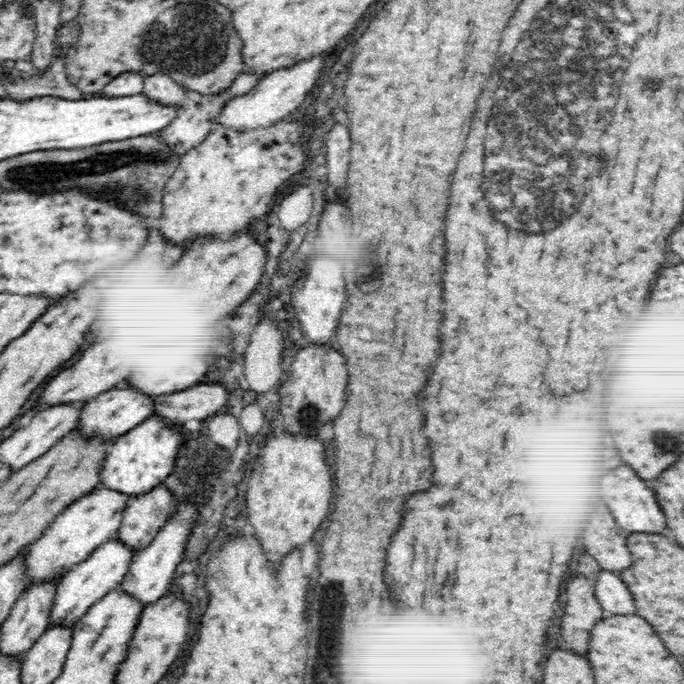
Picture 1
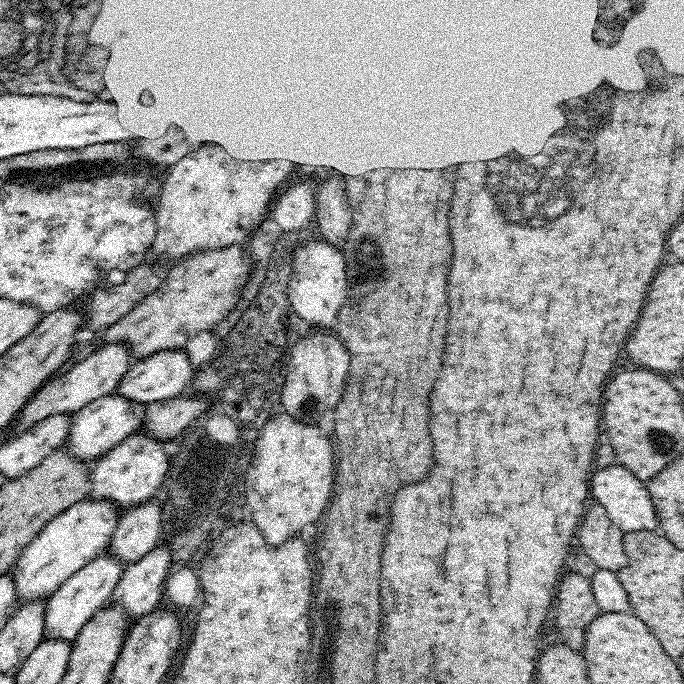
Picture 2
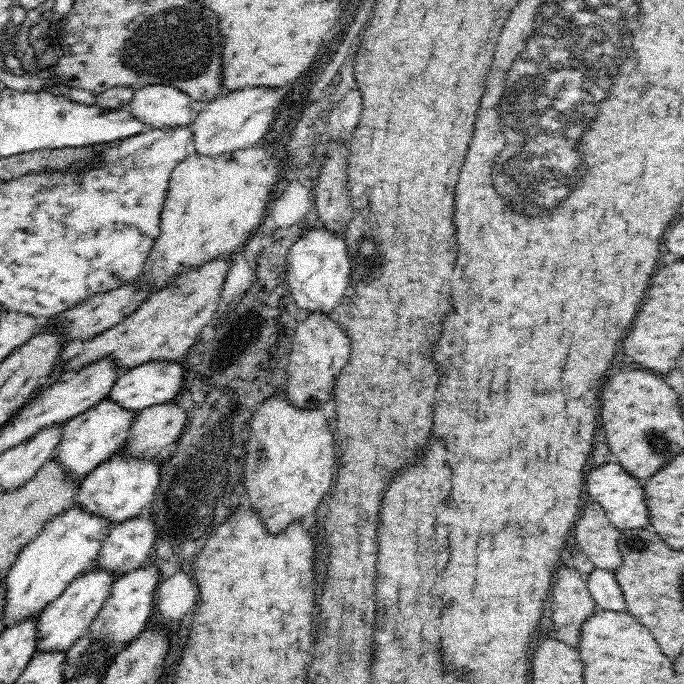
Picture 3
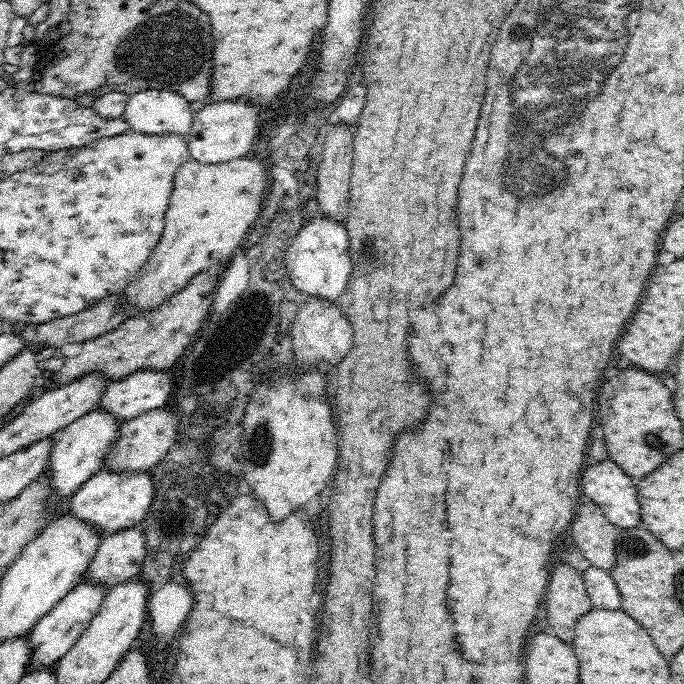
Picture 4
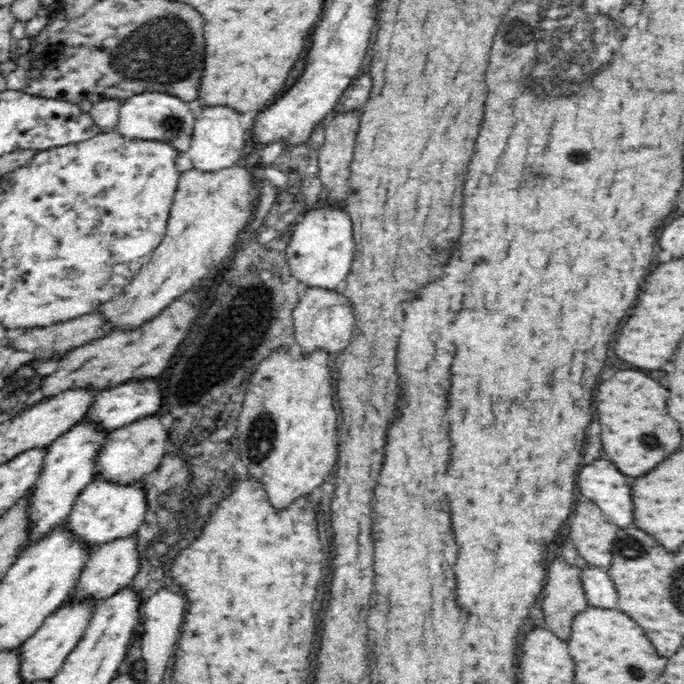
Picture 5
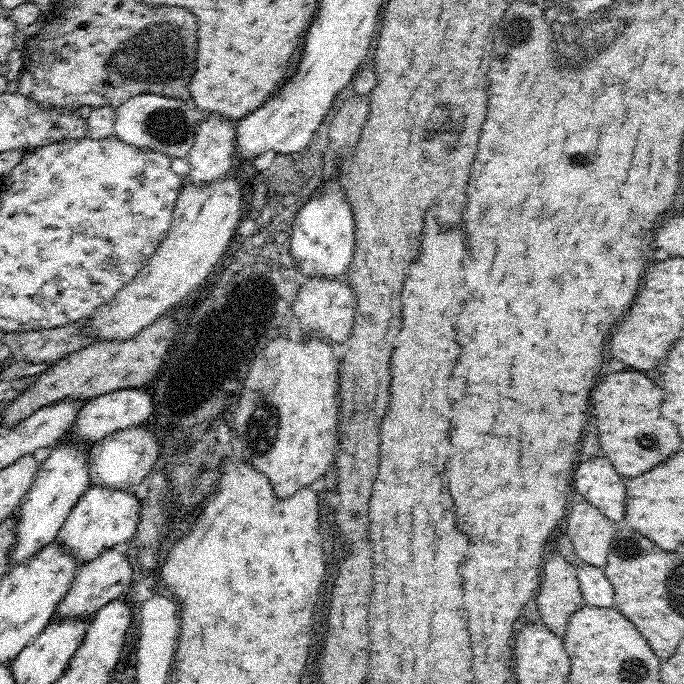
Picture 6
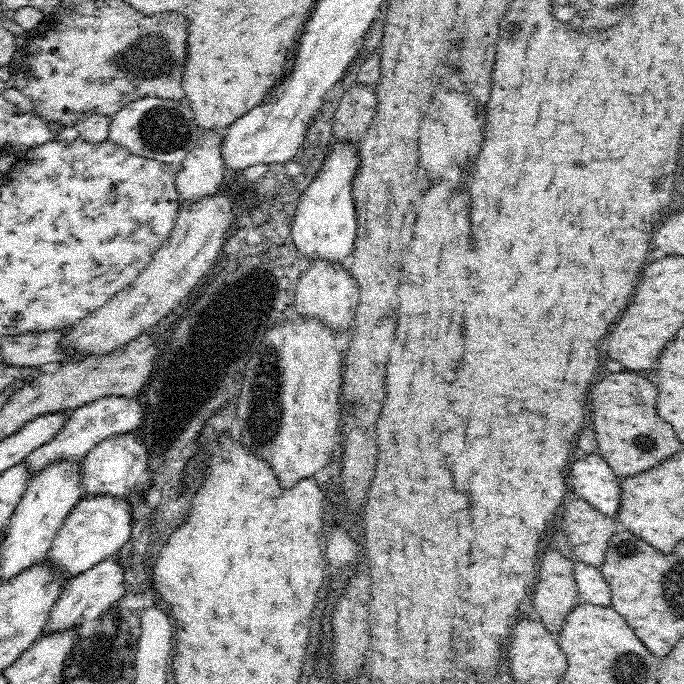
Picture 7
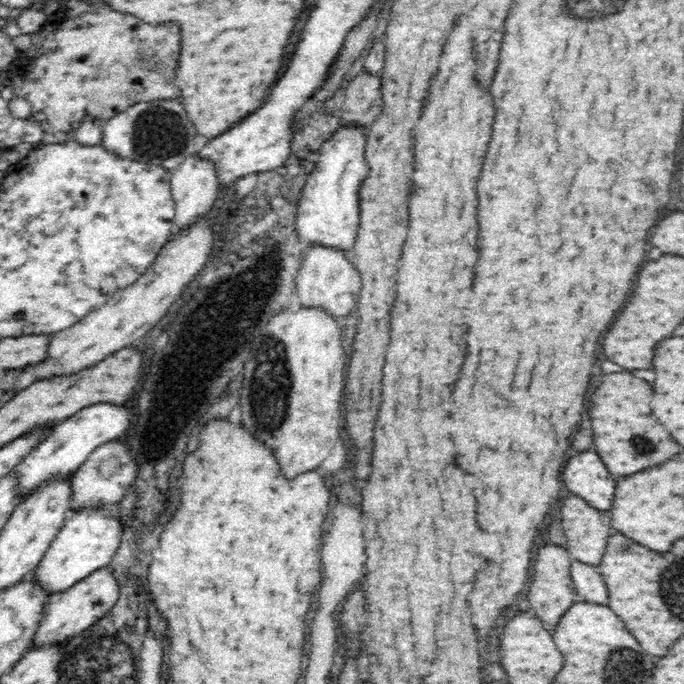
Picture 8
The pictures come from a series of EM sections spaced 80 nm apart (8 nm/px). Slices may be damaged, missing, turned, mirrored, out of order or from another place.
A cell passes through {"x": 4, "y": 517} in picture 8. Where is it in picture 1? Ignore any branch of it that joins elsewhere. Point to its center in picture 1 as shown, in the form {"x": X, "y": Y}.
{"x": 51, "y": 423}

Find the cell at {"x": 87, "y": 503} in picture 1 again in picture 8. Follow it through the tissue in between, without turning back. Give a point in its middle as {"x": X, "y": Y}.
{"x": 3, "y": 630}

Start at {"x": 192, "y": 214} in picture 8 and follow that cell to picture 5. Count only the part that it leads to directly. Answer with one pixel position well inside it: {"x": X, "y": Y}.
{"x": 219, "y": 137}

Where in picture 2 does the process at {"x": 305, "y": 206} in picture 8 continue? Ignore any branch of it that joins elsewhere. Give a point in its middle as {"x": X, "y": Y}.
{"x": 317, "y": 289}

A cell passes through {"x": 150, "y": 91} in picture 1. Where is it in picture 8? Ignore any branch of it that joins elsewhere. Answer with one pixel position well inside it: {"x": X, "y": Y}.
{"x": 160, "y": 133}

